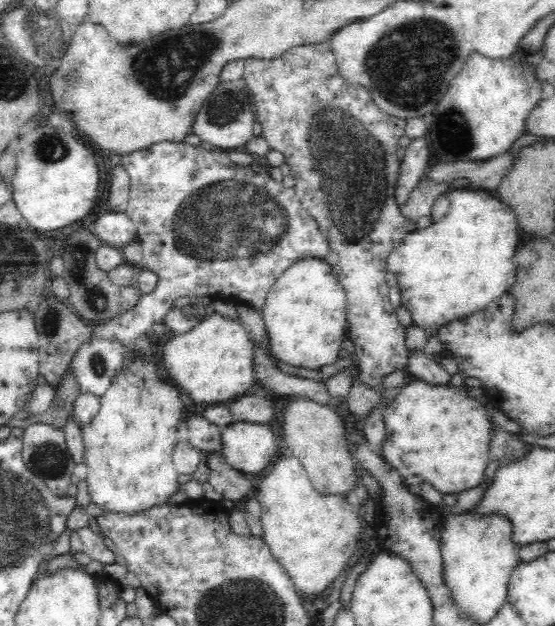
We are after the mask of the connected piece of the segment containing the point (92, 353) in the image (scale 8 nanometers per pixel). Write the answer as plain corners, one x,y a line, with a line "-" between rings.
110,338
84,341
74,354
70,368
80,382
82,394
90,392
101,396
106,393
114,373
133,363
132,348

